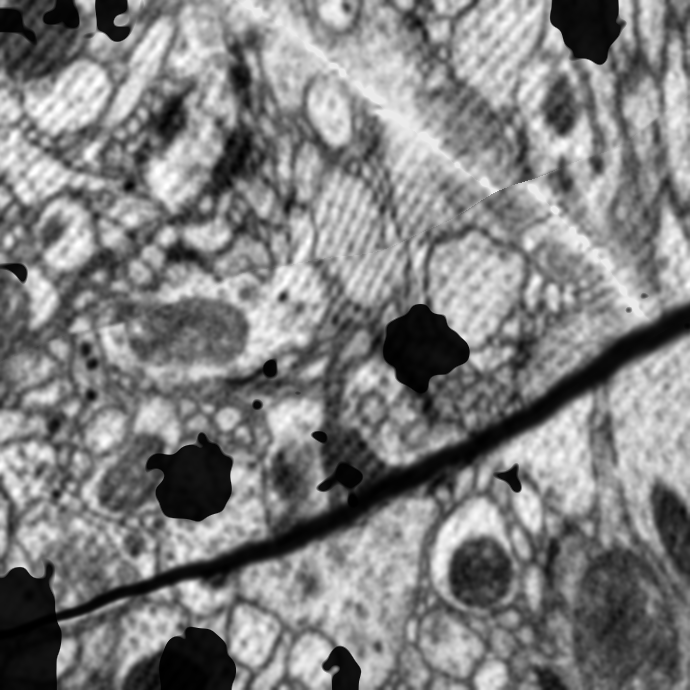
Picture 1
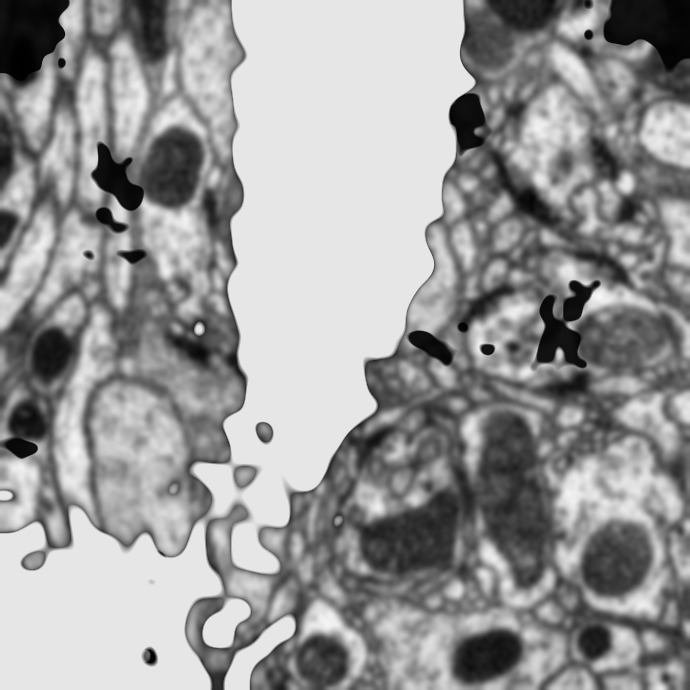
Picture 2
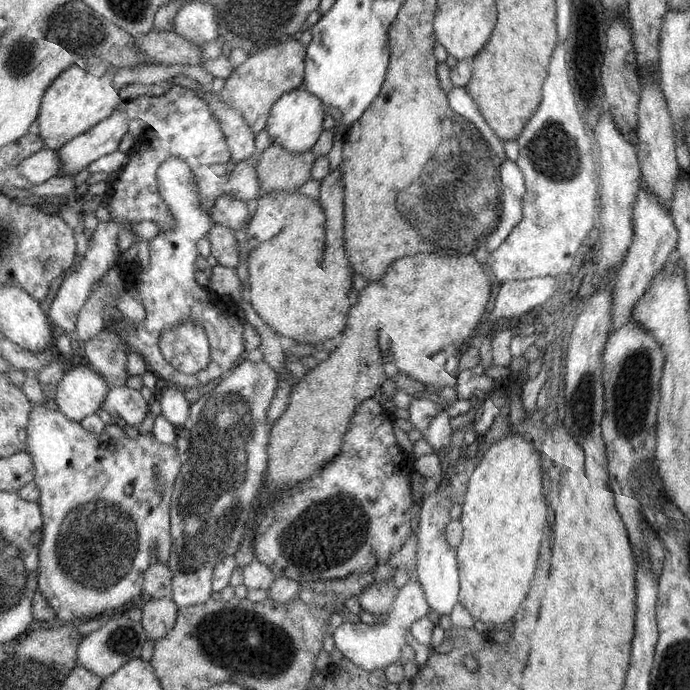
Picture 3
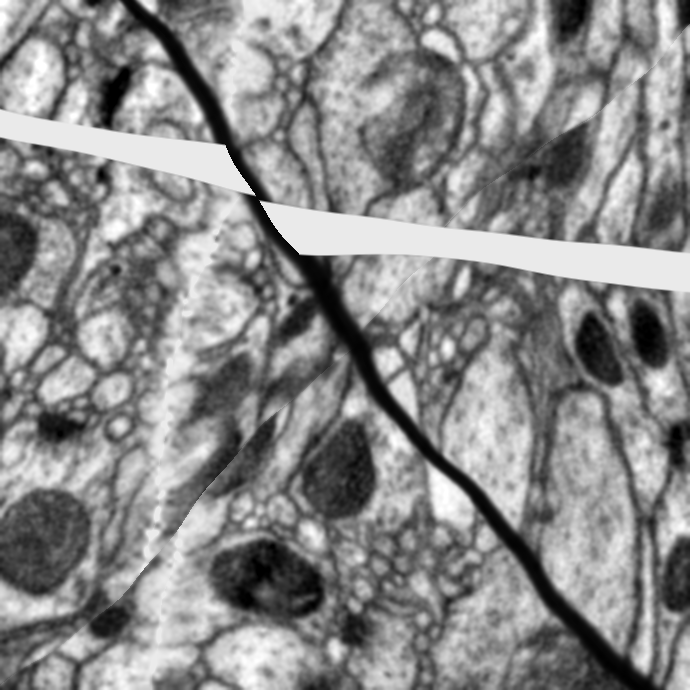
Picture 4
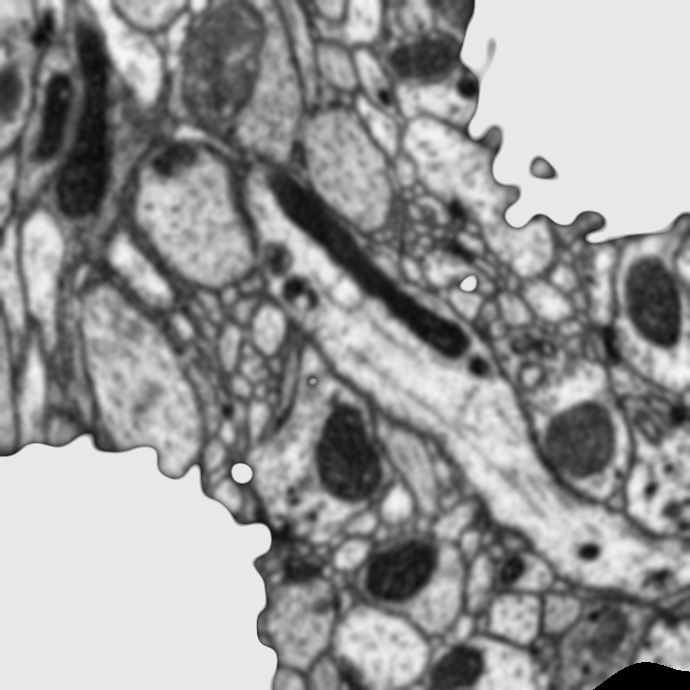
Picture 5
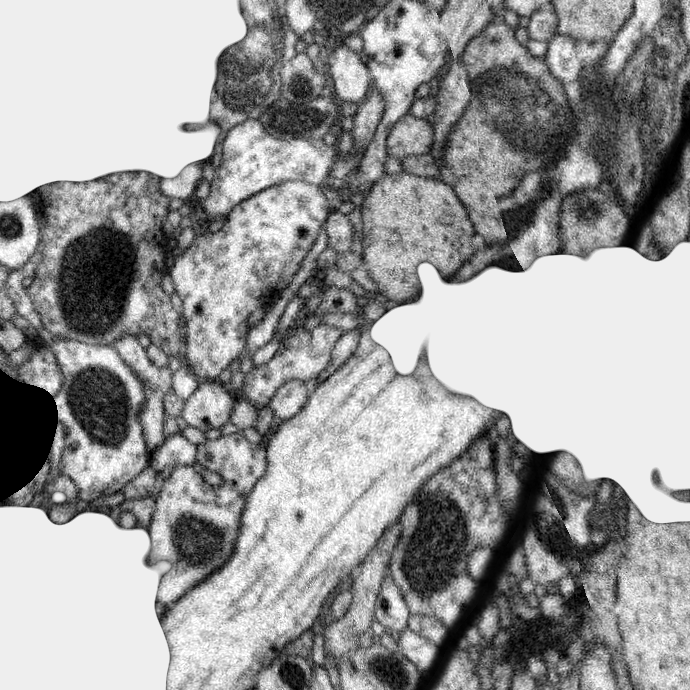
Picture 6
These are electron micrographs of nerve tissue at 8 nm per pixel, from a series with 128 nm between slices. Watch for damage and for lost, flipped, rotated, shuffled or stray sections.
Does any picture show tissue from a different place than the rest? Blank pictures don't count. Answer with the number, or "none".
none

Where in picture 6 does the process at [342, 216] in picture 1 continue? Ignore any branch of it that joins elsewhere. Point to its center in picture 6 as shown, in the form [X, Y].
[422, 209]

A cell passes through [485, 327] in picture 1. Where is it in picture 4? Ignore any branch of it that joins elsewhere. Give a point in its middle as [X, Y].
[385, 290]

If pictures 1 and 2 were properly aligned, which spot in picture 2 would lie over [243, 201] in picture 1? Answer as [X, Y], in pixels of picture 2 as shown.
[537, 227]

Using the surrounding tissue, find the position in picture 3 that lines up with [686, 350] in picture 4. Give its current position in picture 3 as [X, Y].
[660, 420]

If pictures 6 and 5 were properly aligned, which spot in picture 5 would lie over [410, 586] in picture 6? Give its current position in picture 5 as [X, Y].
[371, 486]

